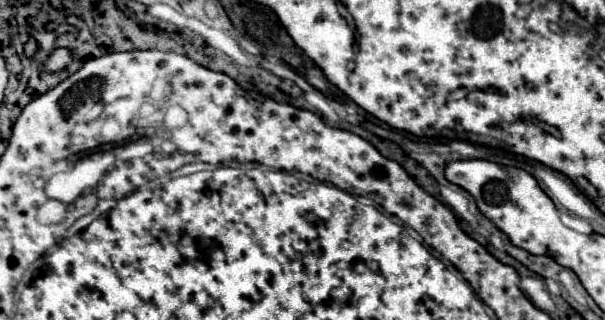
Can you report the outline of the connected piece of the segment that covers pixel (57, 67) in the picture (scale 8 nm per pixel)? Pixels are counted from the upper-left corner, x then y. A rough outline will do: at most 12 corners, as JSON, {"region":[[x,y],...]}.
{"region":[[57,49],[47,69],[57,73],[67,67],[71,55],[67,49]]}

